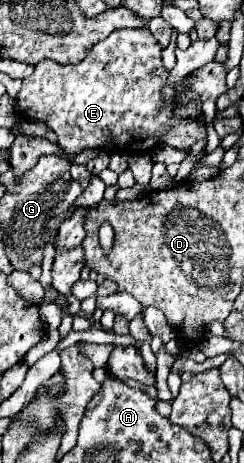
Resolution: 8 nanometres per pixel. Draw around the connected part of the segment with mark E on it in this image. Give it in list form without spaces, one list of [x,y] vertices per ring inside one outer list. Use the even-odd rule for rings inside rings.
[[[116,30],[74,66],[62,66],[50,60],[40,62],[34,74],[22,82],[18,112],[48,124],[58,136],[58,146],[70,158],[76,158],[80,150],[100,148],[110,136],[122,152],[144,152],[158,144],[190,148],[196,140],[206,138],[202,102],[216,100],[228,90],[224,64],[210,62],[202,66],[194,76],[184,78],[184,82],[176,86],[174,98],[166,102],[160,88],[168,72],[162,66],[160,52],[162,48],[150,30]],[[184,88],[194,90],[200,100],[178,108],[178,94]]]

